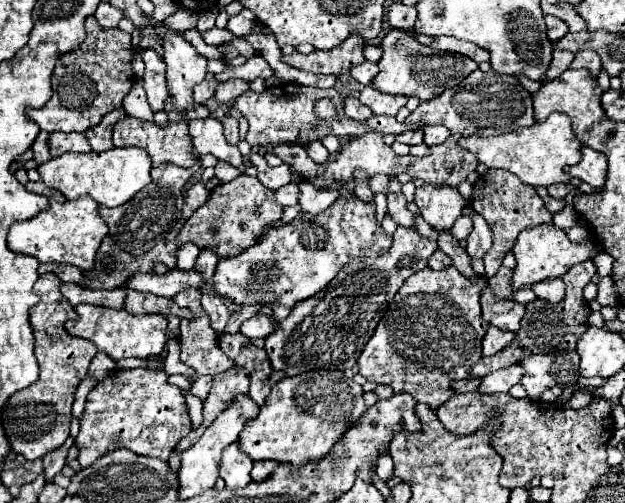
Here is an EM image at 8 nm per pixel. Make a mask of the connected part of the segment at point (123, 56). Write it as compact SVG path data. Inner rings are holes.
M93 16L85 20L87 38L85 42L91 42L91 50L71 50L63 54L53 70L53 96L51 100L39 108L29 110L27 116L47 132L87 132L89 128L97 126L101 118L121 108L123 98L129 94L135 74L133 74L133 46L131 46L131 34L121 32L119 28L103 28L97 24Z

